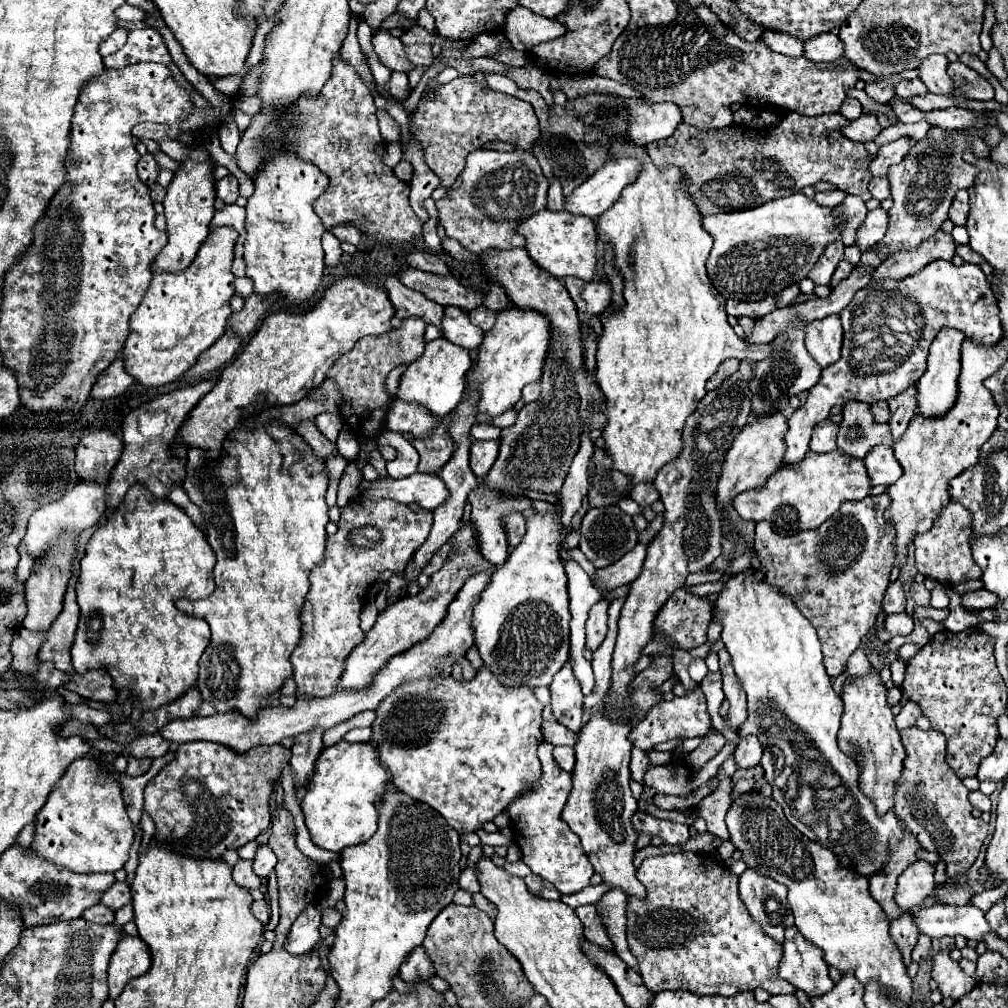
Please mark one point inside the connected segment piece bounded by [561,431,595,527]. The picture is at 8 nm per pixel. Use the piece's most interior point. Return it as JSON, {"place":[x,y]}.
{"place":[575,486]}

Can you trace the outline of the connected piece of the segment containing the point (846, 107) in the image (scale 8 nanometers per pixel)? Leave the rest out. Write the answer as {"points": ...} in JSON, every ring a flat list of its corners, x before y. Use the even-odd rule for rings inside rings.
{"points":[[847,97,847,99,843,101,839,113,841,113,843,117,847,117,847,119,857,119,857,117,863,113,863,107,861,107,861,103,859,103,857,99]]}

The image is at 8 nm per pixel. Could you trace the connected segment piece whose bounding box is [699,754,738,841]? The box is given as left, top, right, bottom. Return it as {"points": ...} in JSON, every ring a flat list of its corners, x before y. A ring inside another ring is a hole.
{"points":[[733,754,721,765,717,777,719,785,717,789,707,795,701,803,699,803,699,815,707,821,707,831,711,831,713,835,717,835,719,839,729,839,729,831,725,827,725,815,731,807,731,799,729,799,729,791,731,791,731,777,738,769]]}

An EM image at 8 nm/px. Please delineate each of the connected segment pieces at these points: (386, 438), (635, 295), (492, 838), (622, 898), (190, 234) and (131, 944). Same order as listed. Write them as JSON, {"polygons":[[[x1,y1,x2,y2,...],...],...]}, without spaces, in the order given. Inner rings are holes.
{"polygons":[[[383,429,383,433,377,438,377,443,379,446,388,445,395,447,399,451,397,459,393,459,393,461,387,463,389,477,399,479,399,477,413,475,417,471,419,455,417,455,415,447,407,439,403,439,399,433,391,433,389,429]],[[615,139,615,141,611,143,611,155,613,155,613,157,623,157,623,155,627,155,627,157,639,157,639,159,643,159,641,173,639,173,637,181,635,181,633,185,629,185,629,187,623,189,623,193,621,193,621,197,615,201,615,205,613,205,611,209,607,209,607,211,599,217,599,223,597,223,597,229,599,229,599,233,601,233,603,243,611,243,611,245,613,245,613,251,615,251,615,267,619,267,619,271,621,271,621,275,623,275,623,281,625,281,625,291,623,291,623,295,625,295,625,305,623,305,621,311,611,313,609,317,601,317,603,335,601,335,601,339,599,339,599,349,597,349,597,371,595,371,595,379,597,379,597,383,599,383,599,387,601,387,601,391,603,391,603,395,605,395,605,417,607,417,607,425,603,427,605,453,611,455,611,459,613,459,613,469,615,469,615,471,621,471,623,475,629,477,629,489,631,489,631,487,637,485,637,483,653,481,655,475,657,475,657,471,659,471,663,465,667,465,669,461,673,461,673,459,681,453,681,449,683,449,683,439,681,439,681,435,683,435,685,419,697,409,699,401,705,397,705,393,707,393,705,383,707,383,707,379,717,371,717,367,719,367,725,359,731,359,731,357,735,357,735,359,763,361,763,359,767,359,767,355,771,355,773,347,771,347,771,345,755,345,755,347,751,347,749,343,745,343,745,339,737,337,735,331,733,331,733,327,725,321,725,317,727,317,727,313,725,313,725,299,713,289,713,285,711,285,711,281,709,281,709,277,707,277,707,269,705,269,705,261,707,261,707,255,709,255,709,251,711,251,711,247,713,247,713,239,711,239,711,235,709,235,707,231,703,231,703,227,701,227,701,215,699,215,695,203,693,203,693,201,689,199,689,195,683,191,683,187,685,187,683,171,681,171,679,167,671,167,671,165,665,167,663,171,659,171,659,169,651,163,651,159,649,159,645,147,637,147,637,145,627,143,627,141,623,141,623,139]],[[479,829,477,835,481,839,481,845,491,845,491,847,497,847,497,845,507,845,509,847,511,845,511,839,505,837,505,835,501,835,499,831,497,833,485,833,483,829]],[[613,888,607,895,603,895,603,899,599,899,597,903,597,911,599,915,603,917,605,921,605,927,609,931,609,939,613,941,615,945,615,953,635,971,637,969,637,963,635,963,635,957,631,955,629,947,627,947,627,941,625,941,625,923,627,923,627,917,625,917,625,905,627,905,627,895,619,888]],[[207,159,203,163,197,161,183,161,179,171,175,173,167,195,163,199,163,207,165,207,165,219,167,219,167,245,163,247,163,251,155,257,155,261,151,263,151,271,153,273,179,273,183,269,187,269,191,265,191,261,195,259,195,253,199,251,201,243,207,239,209,235,209,221,213,219,213,203,215,203,215,183,211,177,213,171,213,161]],[[121,935,107,971,109,999,117,999,131,977,141,977,151,967,149,947,139,937]]]}

